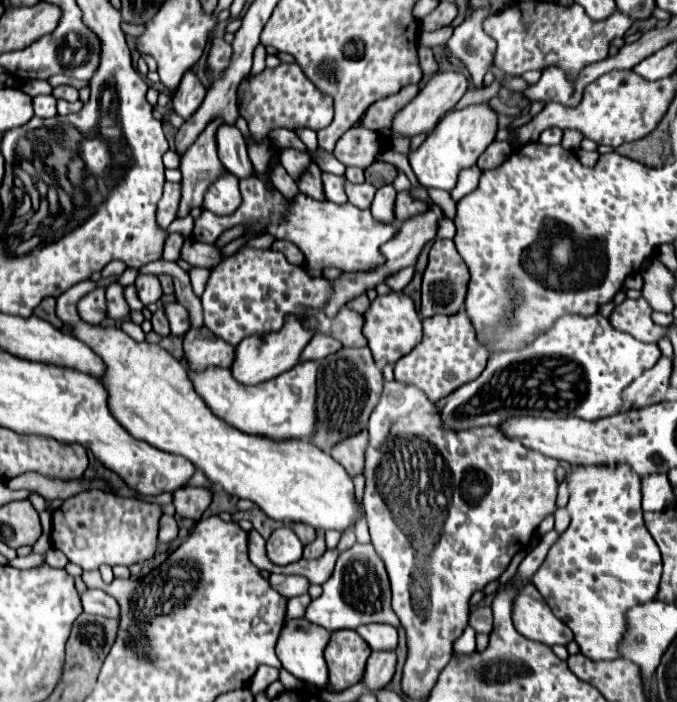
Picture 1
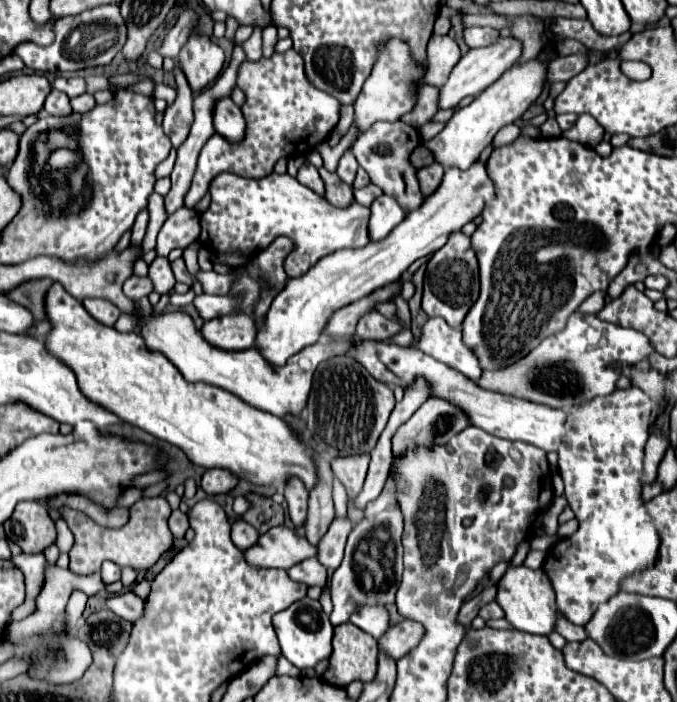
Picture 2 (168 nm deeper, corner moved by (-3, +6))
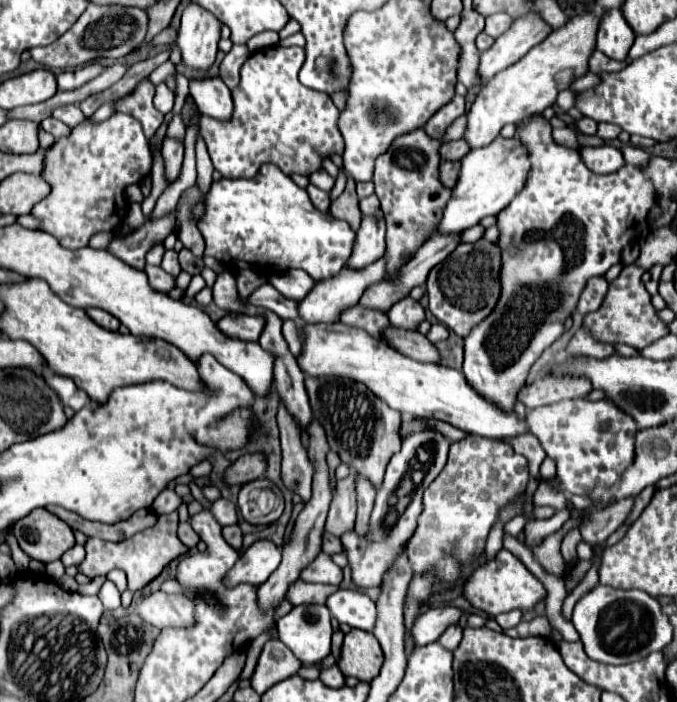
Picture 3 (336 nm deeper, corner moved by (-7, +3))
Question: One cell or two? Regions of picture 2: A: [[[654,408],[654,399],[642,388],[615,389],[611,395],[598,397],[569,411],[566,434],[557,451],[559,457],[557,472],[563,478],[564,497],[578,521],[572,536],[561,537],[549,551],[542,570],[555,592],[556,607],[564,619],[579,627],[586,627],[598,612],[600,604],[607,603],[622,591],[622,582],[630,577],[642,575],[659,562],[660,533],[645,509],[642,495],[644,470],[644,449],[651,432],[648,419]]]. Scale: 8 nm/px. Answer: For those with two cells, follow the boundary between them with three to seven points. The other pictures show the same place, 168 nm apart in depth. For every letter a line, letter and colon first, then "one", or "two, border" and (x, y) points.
A: one

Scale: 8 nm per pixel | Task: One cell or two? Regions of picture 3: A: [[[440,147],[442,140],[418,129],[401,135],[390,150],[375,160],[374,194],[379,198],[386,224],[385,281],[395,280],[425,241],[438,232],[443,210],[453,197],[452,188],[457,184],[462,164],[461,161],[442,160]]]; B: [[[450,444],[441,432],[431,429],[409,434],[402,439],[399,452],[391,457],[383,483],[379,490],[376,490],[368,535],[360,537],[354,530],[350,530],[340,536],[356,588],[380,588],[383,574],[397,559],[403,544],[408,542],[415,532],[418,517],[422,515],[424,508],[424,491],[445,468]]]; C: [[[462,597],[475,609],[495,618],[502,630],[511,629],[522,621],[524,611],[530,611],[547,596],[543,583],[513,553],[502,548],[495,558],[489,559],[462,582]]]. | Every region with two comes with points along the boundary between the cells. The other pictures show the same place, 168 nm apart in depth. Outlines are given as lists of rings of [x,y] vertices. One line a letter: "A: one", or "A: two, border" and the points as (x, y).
A: two, border (442, 160), (439, 166), (439, 178), (446, 186), (451, 188)
B: one
C: two, border (522, 612), (517, 607), (508, 612), (497, 614), (494, 617)

